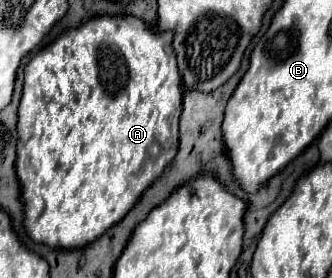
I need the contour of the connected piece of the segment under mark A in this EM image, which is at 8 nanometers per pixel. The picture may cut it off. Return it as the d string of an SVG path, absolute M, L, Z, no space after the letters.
M95 16L83 22L79 28L65 32L55 44L41 50L25 66L23 96L19 102L17 122L17 178L21 182L21 198L25 206L25 230L27 234L51 248L75 250L97 240L105 230L115 226L141 198L141 194L163 174L165 166L175 158L179 150L179 116L181 116L181 76L173 52L173 32L153 32L145 22L133 16Z

